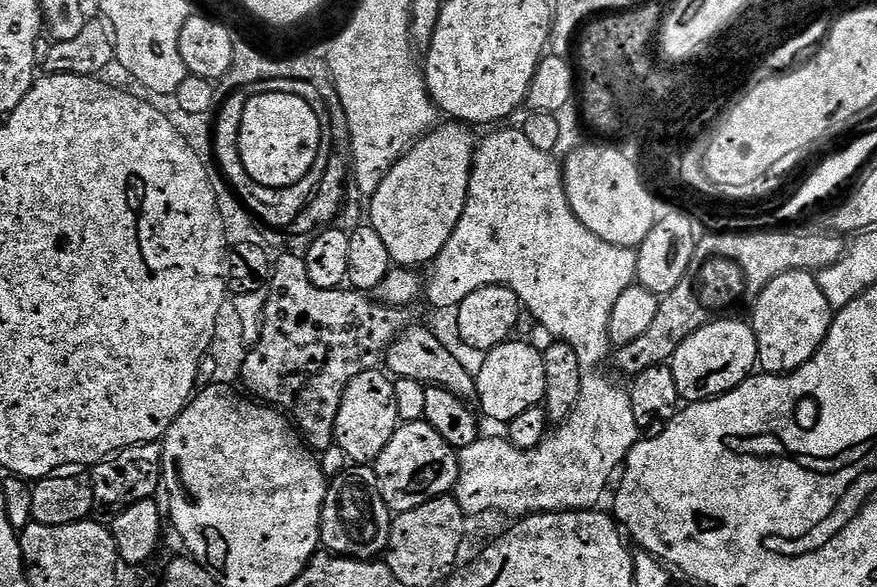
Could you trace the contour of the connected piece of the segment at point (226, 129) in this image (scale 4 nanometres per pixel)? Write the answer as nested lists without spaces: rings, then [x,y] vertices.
[[[244,90],[230,94],[222,101],[215,113],[212,147],[216,153],[216,163],[226,184],[238,195],[241,203],[261,225],[269,224],[272,228],[288,230],[298,218],[298,214],[302,214],[302,210],[310,203],[312,195],[318,190],[324,176],[330,172],[334,138],[330,134],[321,135],[320,158],[314,162],[314,166],[308,171],[306,178],[302,178],[289,188],[263,188],[258,182],[254,182],[254,178],[250,178],[250,174],[246,174],[246,166],[242,166],[240,123],[242,122],[242,114],[246,111],[248,97],[249,93]]]

